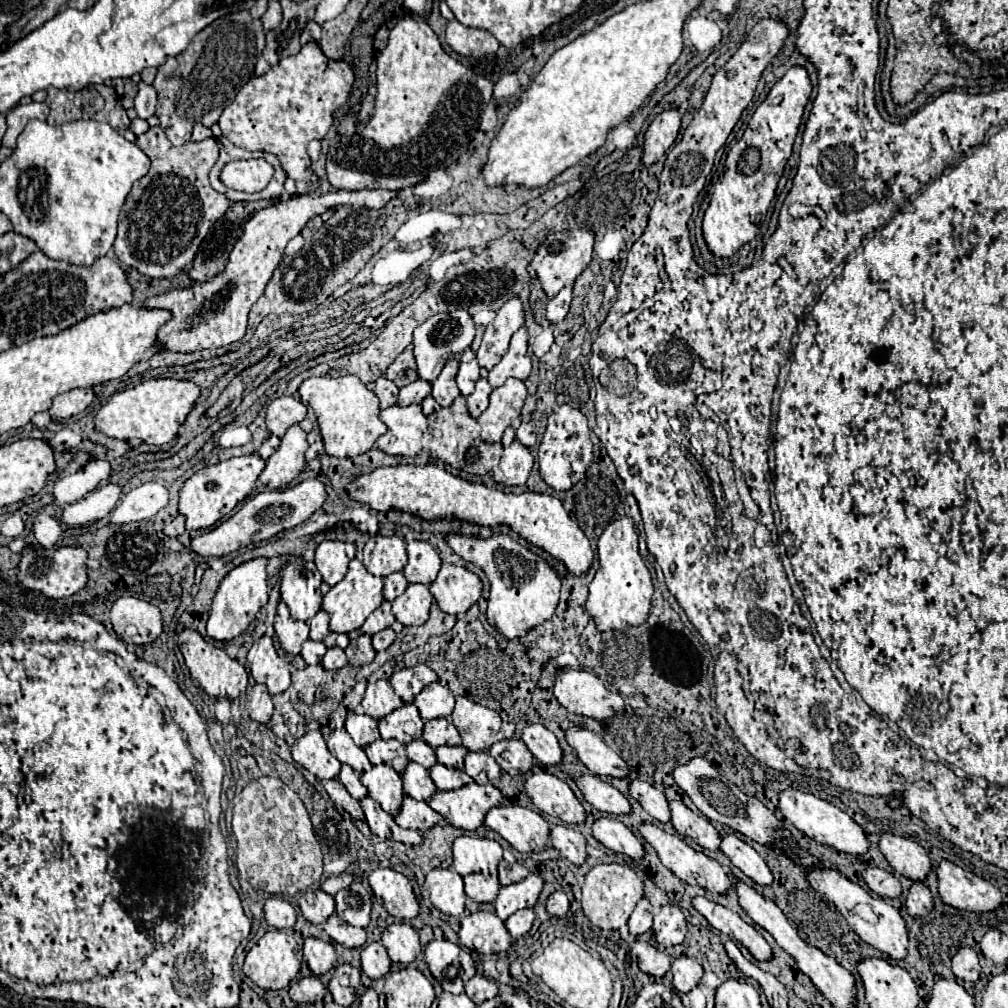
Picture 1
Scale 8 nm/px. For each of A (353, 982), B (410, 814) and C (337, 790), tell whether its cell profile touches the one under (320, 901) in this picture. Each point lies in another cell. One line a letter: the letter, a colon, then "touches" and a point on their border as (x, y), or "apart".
A: apart
B: apart
C: apart

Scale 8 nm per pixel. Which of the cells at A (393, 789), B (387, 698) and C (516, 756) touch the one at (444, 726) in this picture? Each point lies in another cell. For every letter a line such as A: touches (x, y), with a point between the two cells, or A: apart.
A: apart
B: apart
C: apart

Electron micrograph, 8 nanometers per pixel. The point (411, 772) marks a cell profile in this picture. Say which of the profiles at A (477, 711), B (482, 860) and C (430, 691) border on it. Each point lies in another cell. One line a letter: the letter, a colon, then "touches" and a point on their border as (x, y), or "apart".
A: apart
B: apart
C: apart

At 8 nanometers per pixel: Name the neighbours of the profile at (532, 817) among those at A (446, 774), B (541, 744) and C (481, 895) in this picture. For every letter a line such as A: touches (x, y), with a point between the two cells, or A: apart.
A: apart
B: apart
C: apart

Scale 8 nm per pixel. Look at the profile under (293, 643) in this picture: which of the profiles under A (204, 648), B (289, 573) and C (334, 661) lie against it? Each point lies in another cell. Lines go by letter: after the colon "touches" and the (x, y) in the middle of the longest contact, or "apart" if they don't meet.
A: apart
B: touches (291, 613)
C: apart

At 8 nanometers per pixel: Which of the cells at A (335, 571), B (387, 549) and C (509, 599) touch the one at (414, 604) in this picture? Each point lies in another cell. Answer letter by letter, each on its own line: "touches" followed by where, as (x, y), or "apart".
A: apart
B: apart
C: apart

